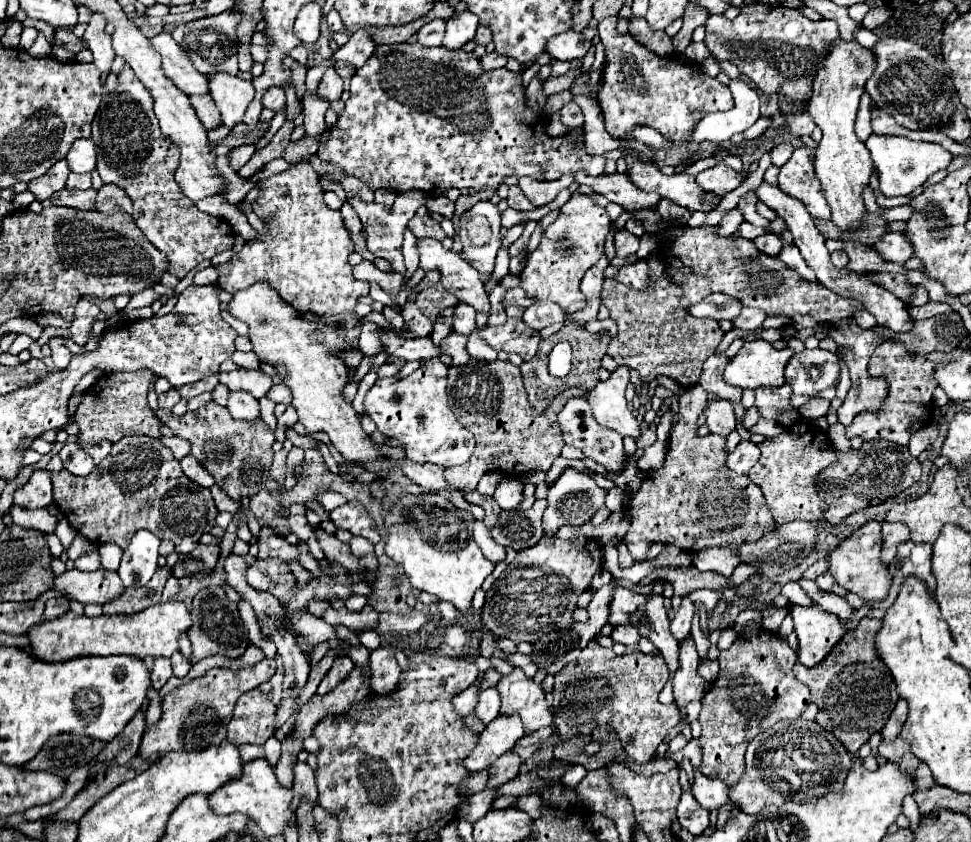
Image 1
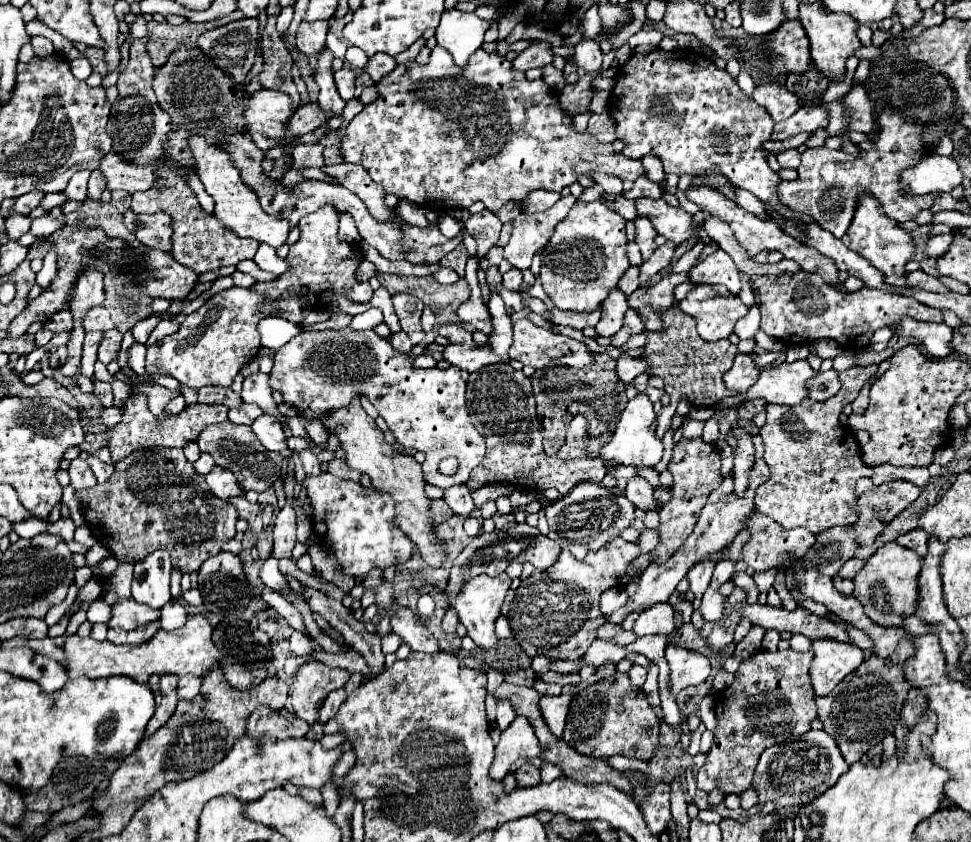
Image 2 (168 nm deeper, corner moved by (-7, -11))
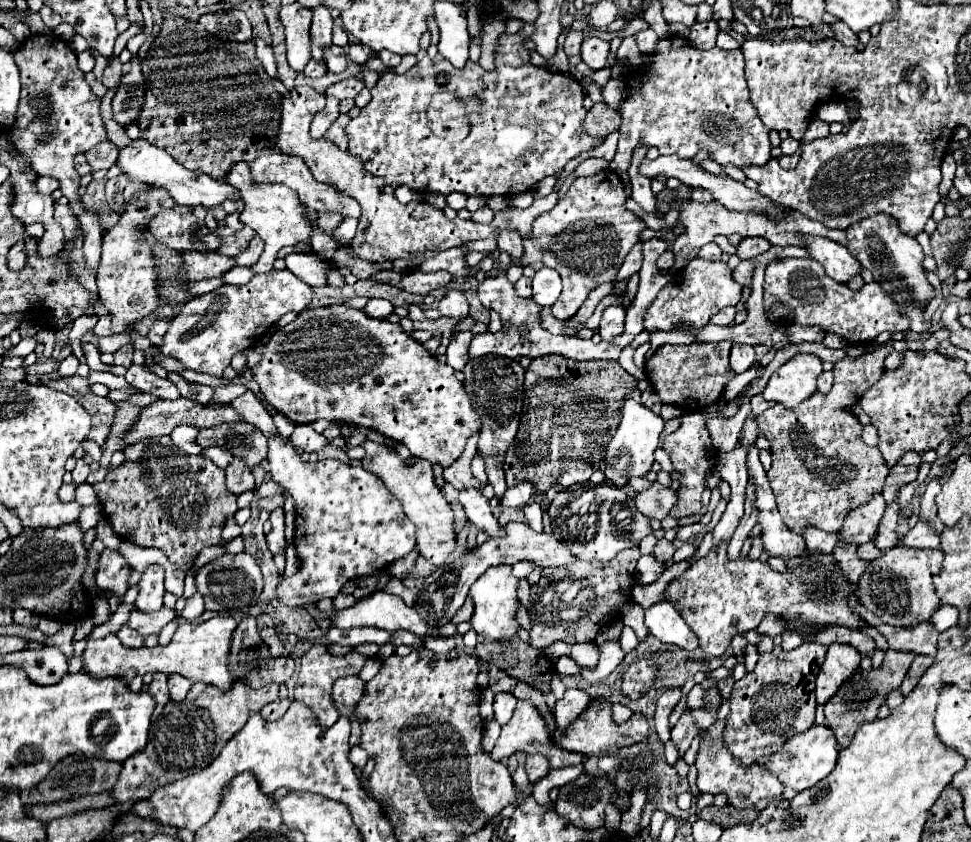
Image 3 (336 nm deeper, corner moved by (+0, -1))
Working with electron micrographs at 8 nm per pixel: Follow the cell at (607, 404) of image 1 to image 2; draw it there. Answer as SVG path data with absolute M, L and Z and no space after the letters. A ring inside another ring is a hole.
M639 393L635 399L631 399L625 407L625 411L621 413L621 419L617 423L617 429L613 433L613 437L609 439L607 445L601 447L601 455L609 455L611 461L619 463L619 465L631 465L631 467L655 467L661 461L663 455L663 443L661 439L655 435L655 411L653 403L649 401L647 395Z

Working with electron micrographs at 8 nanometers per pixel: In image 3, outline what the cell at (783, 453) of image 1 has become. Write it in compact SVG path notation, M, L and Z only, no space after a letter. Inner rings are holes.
M886 343L868 351L862 359L846 357L834 365L834 387L830 393L816 391L806 403L794 407L794 411L776 403L756 417L758 429L768 439L772 453L772 467L766 475L782 521L790 531L798 533L802 527L814 525L836 533L848 511L868 503L872 493L882 491L888 475L886 461L876 447L868 447L862 441L862 425L848 407L880 379L884 359L890 351L894 347Z

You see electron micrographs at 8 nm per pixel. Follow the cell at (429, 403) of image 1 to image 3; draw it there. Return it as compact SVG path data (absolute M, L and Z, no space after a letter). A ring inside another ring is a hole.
M348 305L306 309L292 323L280 327L264 345L262 361L254 367L254 381L260 385L266 401L294 423L340 419L376 429L404 443L414 457L428 459L442 469L450 467L462 455L466 441L480 431L480 419L450 365L434 359L418 341L402 333L398 323L368 317Z

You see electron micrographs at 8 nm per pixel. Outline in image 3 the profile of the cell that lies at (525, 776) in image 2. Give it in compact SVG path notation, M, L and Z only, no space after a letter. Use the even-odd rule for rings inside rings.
M528 755L524 761L524 769L526 769L530 783L536 783L550 771L550 765L544 755Z

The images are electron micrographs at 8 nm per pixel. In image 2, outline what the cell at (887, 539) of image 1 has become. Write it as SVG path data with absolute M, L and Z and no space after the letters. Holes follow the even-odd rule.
M915 529L915 531L909 531L909 533L901 535L897 539L897 543L903 545L903 547L907 547L907 549L913 549L921 557L925 557L927 555L927 539L929 539L929 535L923 529Z

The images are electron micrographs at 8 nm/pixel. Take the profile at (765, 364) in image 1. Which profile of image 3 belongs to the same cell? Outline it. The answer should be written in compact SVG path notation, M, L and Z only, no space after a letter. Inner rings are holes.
M798 353L772 373L762 397L786 407L796 407L816 391L816 377L820 373L822 361L816 355Z

